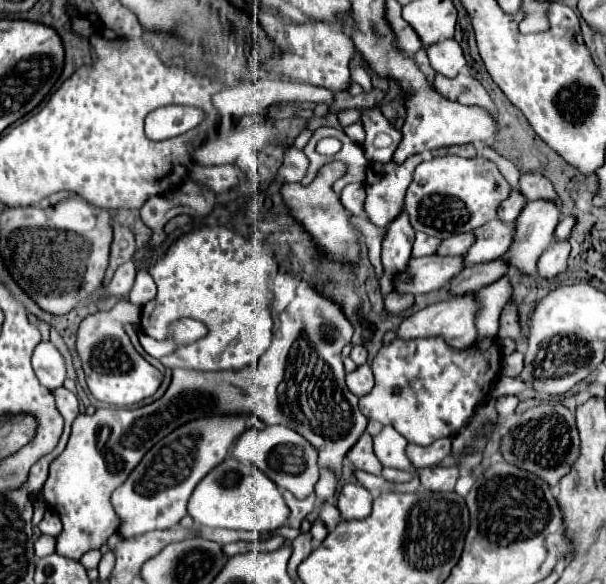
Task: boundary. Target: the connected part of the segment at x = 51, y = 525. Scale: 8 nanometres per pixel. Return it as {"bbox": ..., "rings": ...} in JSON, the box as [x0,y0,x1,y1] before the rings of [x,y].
{"bbox":[40,512,62,536],"rings":[[[46,512],[44,514],[44,520],[40,522],[40,532],[42,534],[48,534],[48,536],[58,536],[60,532],[62,532],[62,522],[60,522],[60,518],[56,516],[56,512]]]}

